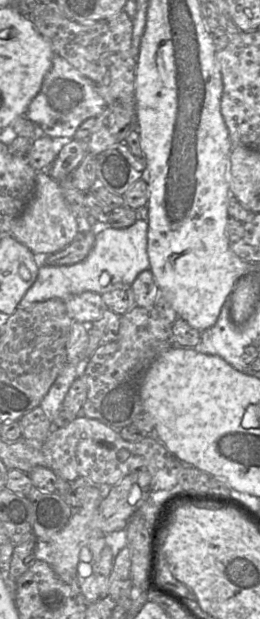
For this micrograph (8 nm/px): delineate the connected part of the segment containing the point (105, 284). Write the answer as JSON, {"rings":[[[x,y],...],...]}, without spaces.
{"rings":[[[141,209],[139,212],[139,219],[131,226],[122,229],[105,228],[97,233],[92,249],[81,262],[66,266],[40,265],[33,285],[18,307],[25,308],[32,303],[54,298],[64,301],[87,291],[104,294],[125,285],[132,286],[137,276],[150,267],[147,253],[147,210]]]}

